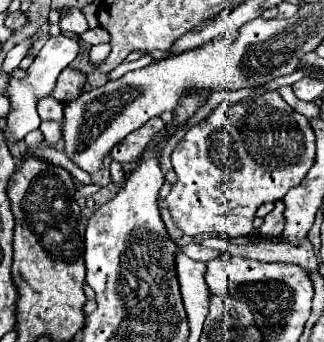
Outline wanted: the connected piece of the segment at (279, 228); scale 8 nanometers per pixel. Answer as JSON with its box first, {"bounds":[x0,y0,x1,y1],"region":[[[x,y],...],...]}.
{"bounds":[261,200,285,240],"region":[[[277,200],[273,212],[269,212],[269,214],[265,216],[265,222],[263,222],[263,226],[261,226],[261,232],[265,232],[265,238],[267,238],[267,240],[273,240],[273,238],[277,238],[277,236],[283,232],[283,228],[285,228],[283,210],[285,210],[283,200]]]}

